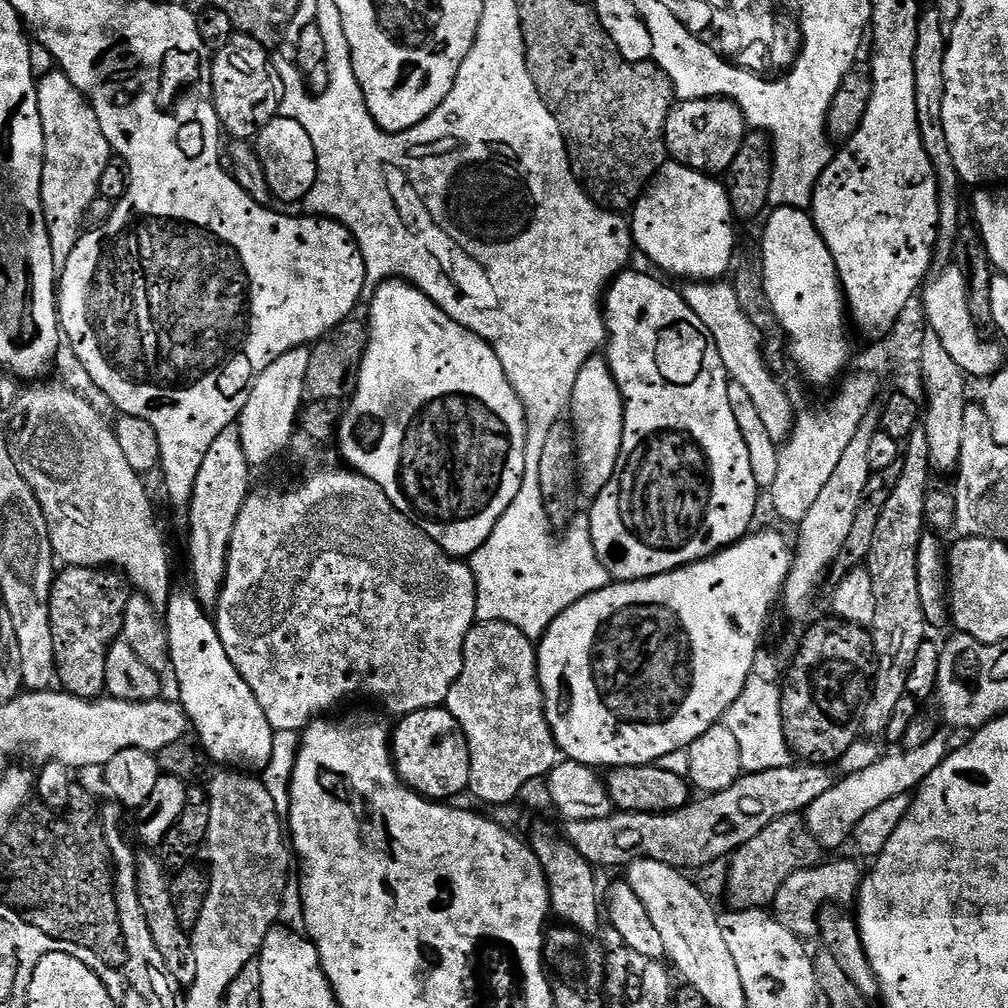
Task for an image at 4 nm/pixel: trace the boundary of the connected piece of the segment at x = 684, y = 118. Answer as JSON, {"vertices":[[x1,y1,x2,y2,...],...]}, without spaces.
{"vertices":[[680,100,673,103,666,118,664,141,669,157,675,163,685,164,696,172,724,174,727,173,730,162,734,162,734,157,738,155,738,146,742,146,745,135,744,115,733,100]]}

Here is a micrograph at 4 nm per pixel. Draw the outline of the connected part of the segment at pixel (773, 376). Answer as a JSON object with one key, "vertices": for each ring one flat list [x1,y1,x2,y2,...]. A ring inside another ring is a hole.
{"vertices":[[688,282,683,285,682,295,685,302,702,318,702,326,710,330,714,342,718,346,718,354,722,354,722,366,728,371,729,380,738,382,738,386,750,393,750,399,758,409,758,414,766,426,767,432,777,438,787,438,792,433,794,411,788,392,779,384,777,373,771,372,764,361,764,350,759,330,746,318,742,306,738,302,738,294,734,294,728,282]]}

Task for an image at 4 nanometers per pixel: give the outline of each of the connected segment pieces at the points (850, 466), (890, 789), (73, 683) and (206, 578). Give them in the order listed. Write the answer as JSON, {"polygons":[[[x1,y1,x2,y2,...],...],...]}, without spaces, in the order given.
{"polygons":[[[879,411,868,412,866,418,862,418,862,426,858,426,850,446,846,446,834,475,826,481,826,487,818,493,810,514,806,514,806,518,800,520,798,525,800,537,794,540,790,574,786,578,782,593,782,608,784,604,785,614,796,624,813,619,812,607,816,604,816,591,819,590,824,576,826,580,829,575,833,562,843,552,846,538,850,538,850,530,854,530,854,518,858,518,858,506,862,506,868,480,873,474,868,460,870,442,874,439,874,434,879,431,881,431]],[[939,734,918,750,896,750,889,756,850,773,845,780,837,779,832,788,826,790,826,794,822,794,822,798,818,798,806,810,807,827,821,849,836,848,847,836,849,839,855,833,858,822,862,822,862,818,866,818,870,810,882,806,882,802,915,793,921,782,934,774,936,767,948,757,950,744,947,744,944,738]],[[64,566,55,573,50,590,50,630,54,638,56,680,63,691,83,700,95,700,104,692,106,654,112,641,123,633,129,595,130,585,127,579,116,570]],[[233,426,222,430,210,446,206,458,202,462,202,470,198,470,198,478,194,482,194,494,188,503,188,556,192,559,192,580,194,591,205,609,216,607,216,599,226,578,230,538,234,534,234,522,238,522,238,514,248,501,248,471,250,465,242,450,242,438,239,427]]]}

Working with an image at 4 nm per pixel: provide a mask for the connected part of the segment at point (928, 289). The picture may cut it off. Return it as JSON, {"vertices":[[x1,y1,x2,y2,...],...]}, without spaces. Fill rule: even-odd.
{"vertices":[[948,266,940,270,940,273,938,272,922,288,924,316,928,319,927,327,938,338,938,342,946,346,950,358,958,362,965,377,991,378,995,376,1001,368,1005,367,1004,352,998,345,991,344,990,341,980,337,981,329,970,314,970,306,966,298,966,278,962,278,962,270,955,266]]}

